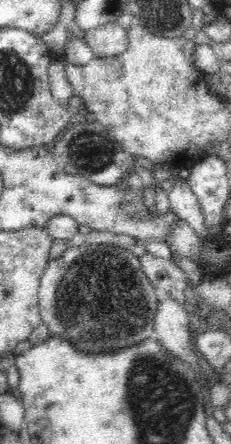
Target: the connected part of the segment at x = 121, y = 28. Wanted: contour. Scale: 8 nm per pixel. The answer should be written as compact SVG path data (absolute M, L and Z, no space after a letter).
M108 21L94 28L84 29L83 39L96 58L112 56L124 52L127 47L127 26L117 21Z

